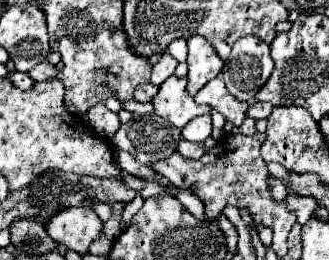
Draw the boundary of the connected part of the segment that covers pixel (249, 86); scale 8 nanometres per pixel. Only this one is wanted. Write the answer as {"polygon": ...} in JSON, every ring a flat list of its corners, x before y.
{"polygon":[[244,36,224,62,222,78,230,94,244,102,254,102,256,92,266,84,274,70,270,46,256,36]]}

